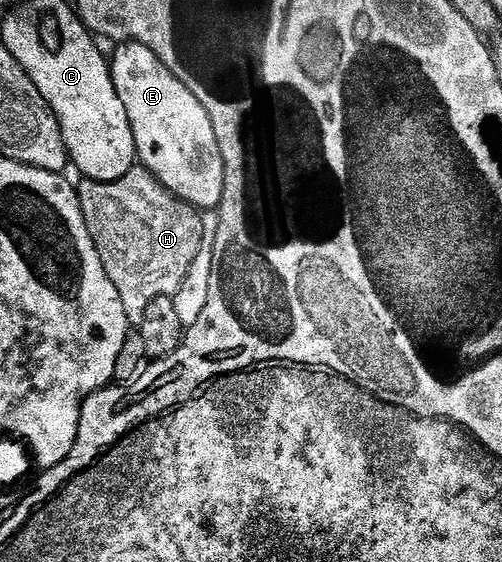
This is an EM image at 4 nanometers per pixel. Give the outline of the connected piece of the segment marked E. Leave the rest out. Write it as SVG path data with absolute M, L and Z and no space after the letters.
M121 42L120 47L110 55L112 80L118 97L122 97L122 105L126 105L126 117L130 121L130 129L134 133L136 158L160 184L197 209L216 209L222 201L224 188L224 162L222 153L218 153L218 137L214 137L214 125L210 125L210 117L206 109L202 109L202 101L162 65L162 61L146 45L141 43Z

